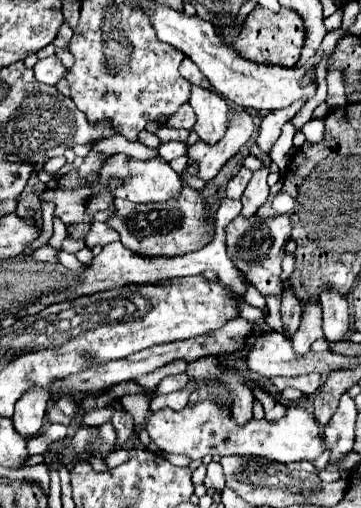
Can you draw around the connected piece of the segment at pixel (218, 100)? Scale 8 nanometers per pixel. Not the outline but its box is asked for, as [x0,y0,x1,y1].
[190,87,230,145]

